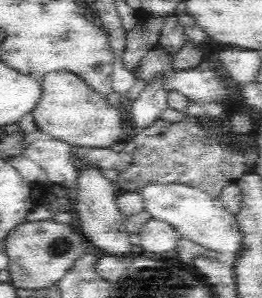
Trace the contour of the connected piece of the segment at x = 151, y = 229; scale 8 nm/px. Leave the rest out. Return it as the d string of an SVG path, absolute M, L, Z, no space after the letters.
M151 218L141 226L138 232L140 235L140 246L143 252L173 252L177 240L180 239L179 233L170 224L162 220Z

